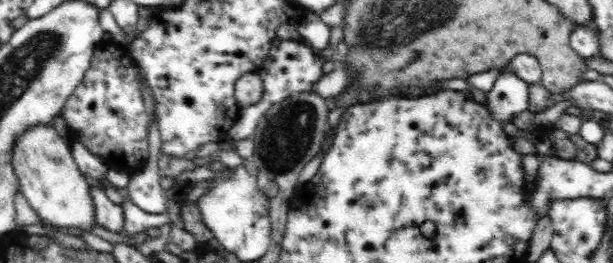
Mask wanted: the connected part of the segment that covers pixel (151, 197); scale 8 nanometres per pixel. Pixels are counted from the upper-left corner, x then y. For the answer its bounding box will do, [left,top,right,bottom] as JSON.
[125,157,166,213]

